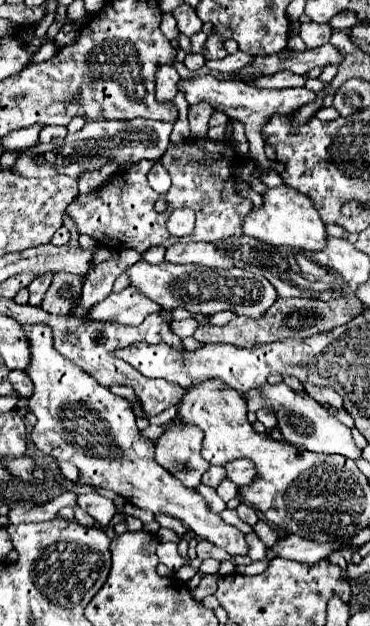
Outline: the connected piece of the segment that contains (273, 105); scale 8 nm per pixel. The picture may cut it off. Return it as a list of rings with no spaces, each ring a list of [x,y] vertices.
[[[212,74],[194,76],[194,78],[180,78],[180,82],[178,82],[176,88],[178,88],[178,92],[184,94],[184,98],[188,100],[188,104],[196,104],[196,102],[206,100],[206,102],[212,104],[214,110],[224,112],[228,118],[240,120],[246,126],[246,136],[248,136],[248,144],[250,144],[250,156],[254,156],[262,168],[273,168],[278,174],[284,171],[284,164],[282,162],[274,161],[274,164],[270,164],[270,160],[266,158],[264,152],[266,142],[261,133],[262,126],[274,114],[290,116],[300,106],[306,106],[310,102],[310,90],[308,88],[260,90],[254,84],[246,84],[246,82],[238,82],[238,80],[218,80]]]

